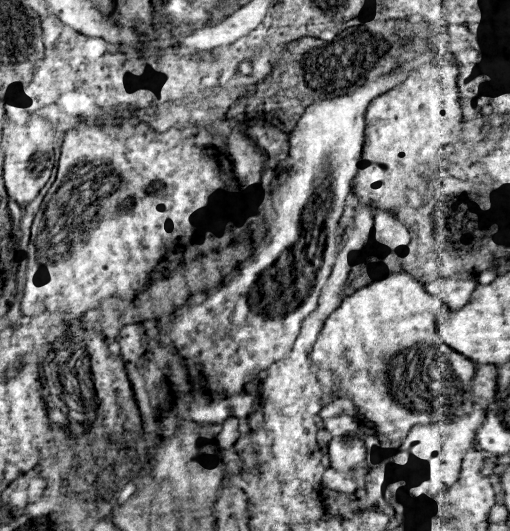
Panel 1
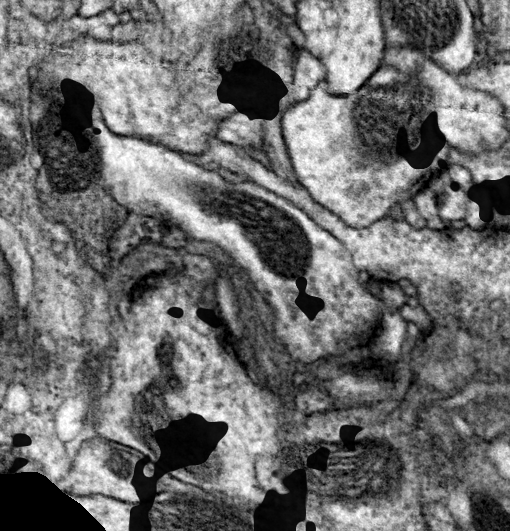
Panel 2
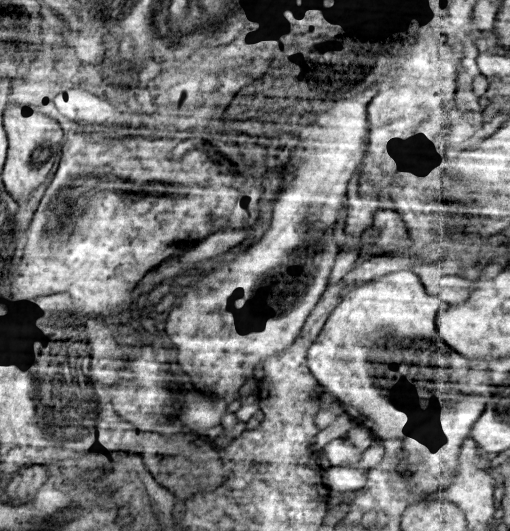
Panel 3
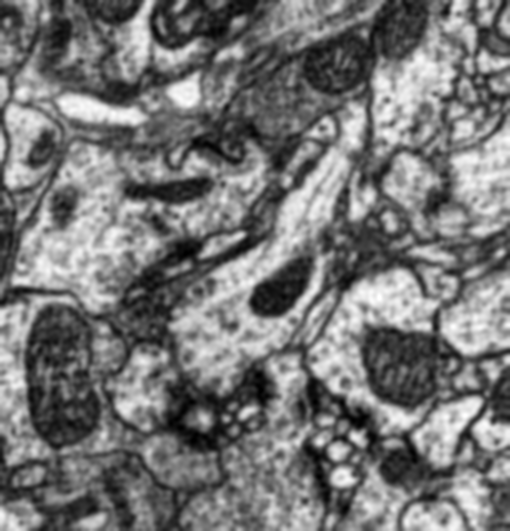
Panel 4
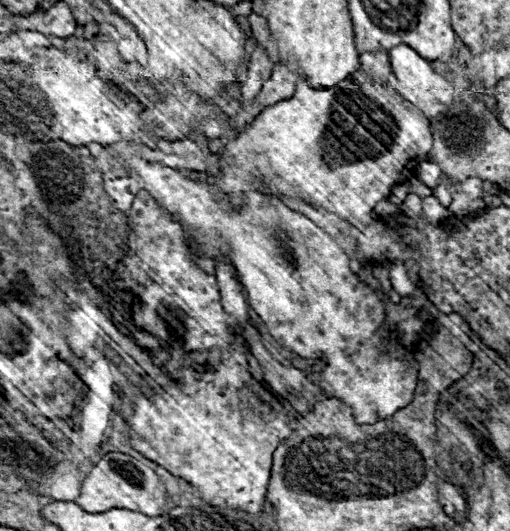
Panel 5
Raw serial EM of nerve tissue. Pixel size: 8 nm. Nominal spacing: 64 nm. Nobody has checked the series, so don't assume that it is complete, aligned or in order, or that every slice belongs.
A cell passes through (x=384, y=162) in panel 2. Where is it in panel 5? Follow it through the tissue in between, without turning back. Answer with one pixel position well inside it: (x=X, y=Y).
(x=343, y=148)

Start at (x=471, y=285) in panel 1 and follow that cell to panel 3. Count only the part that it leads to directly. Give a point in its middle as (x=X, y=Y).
(x=454, y=289)

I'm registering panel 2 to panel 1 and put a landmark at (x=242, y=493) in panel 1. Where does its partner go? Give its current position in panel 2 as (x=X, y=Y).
(x=478, y=311)

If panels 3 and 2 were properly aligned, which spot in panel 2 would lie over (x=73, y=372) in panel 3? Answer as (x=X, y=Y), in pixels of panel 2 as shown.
(x=335, y=461)

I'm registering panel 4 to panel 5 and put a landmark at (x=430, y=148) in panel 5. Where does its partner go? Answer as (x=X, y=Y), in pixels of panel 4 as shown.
(x=381, y=435)

